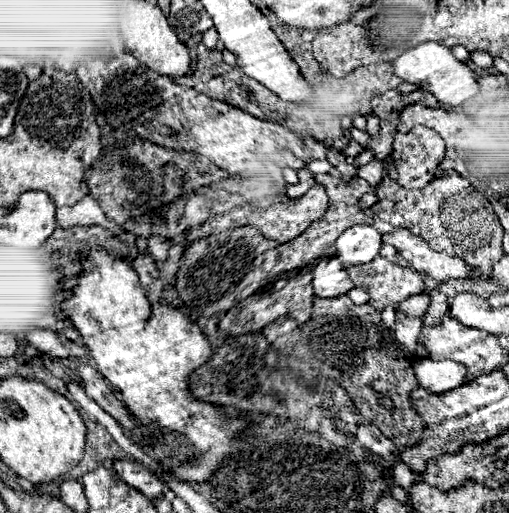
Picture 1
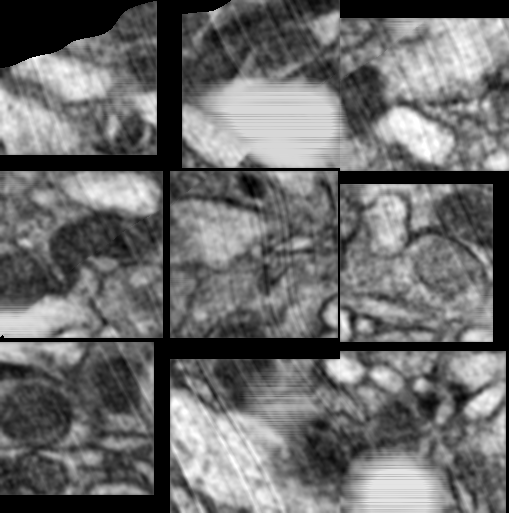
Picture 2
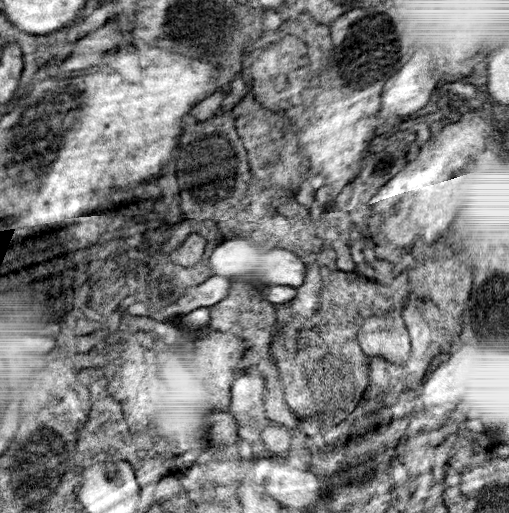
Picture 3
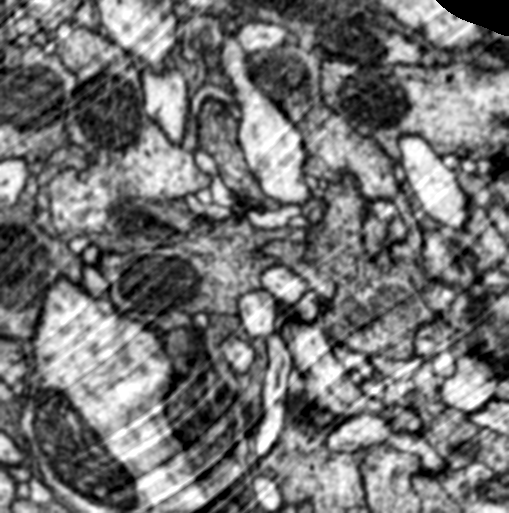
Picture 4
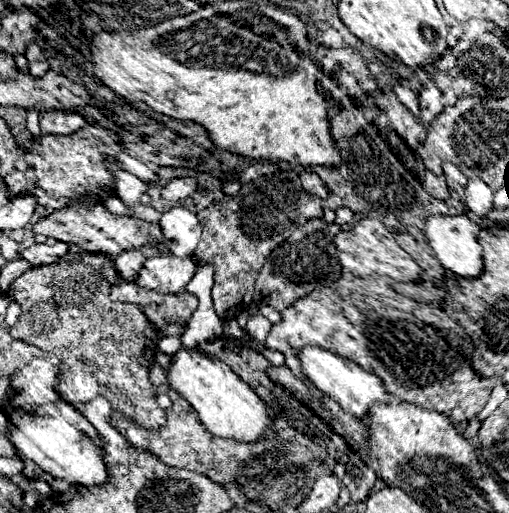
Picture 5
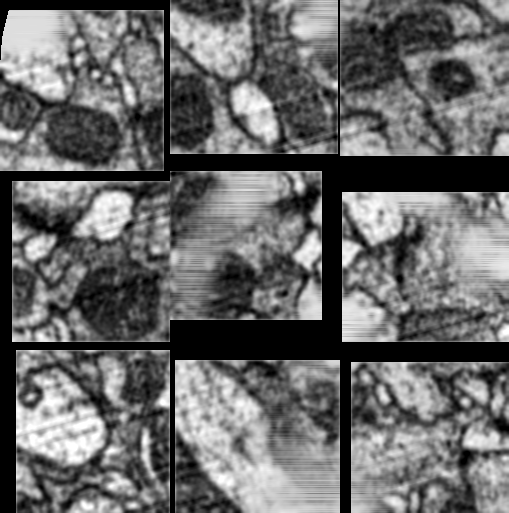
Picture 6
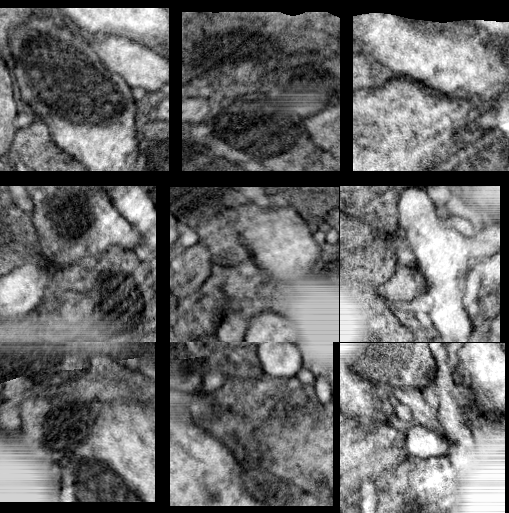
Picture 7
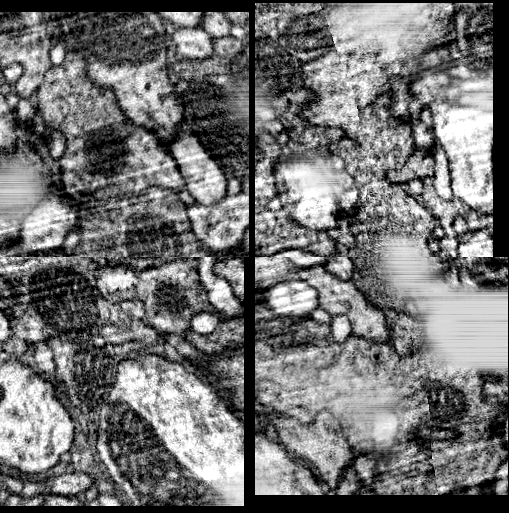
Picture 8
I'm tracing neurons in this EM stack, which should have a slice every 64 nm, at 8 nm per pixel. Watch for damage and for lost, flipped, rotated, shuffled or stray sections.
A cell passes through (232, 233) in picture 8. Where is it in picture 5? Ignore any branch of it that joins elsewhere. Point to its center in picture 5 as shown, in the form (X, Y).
(259, 326)

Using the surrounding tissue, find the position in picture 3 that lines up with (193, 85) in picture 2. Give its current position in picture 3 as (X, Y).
(508, 152)

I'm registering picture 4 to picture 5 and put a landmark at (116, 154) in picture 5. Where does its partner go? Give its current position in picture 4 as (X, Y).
(256, 438)

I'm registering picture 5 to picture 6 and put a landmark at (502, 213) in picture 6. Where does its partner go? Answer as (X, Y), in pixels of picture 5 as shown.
(72, 429)

